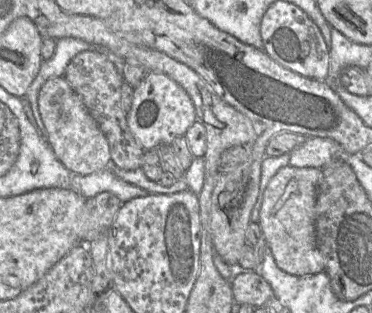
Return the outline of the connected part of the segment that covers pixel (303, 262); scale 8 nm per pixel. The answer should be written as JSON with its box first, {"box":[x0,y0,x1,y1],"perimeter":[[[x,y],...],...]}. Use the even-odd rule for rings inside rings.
{"box":[258,164,325,276],"perimeter":[[[288,164],[277,171],[264,191],[258,223],[276,265],[291,275],[308,276],[325,271],[315,231],[315,206],[321,175],[319,168]]]}

